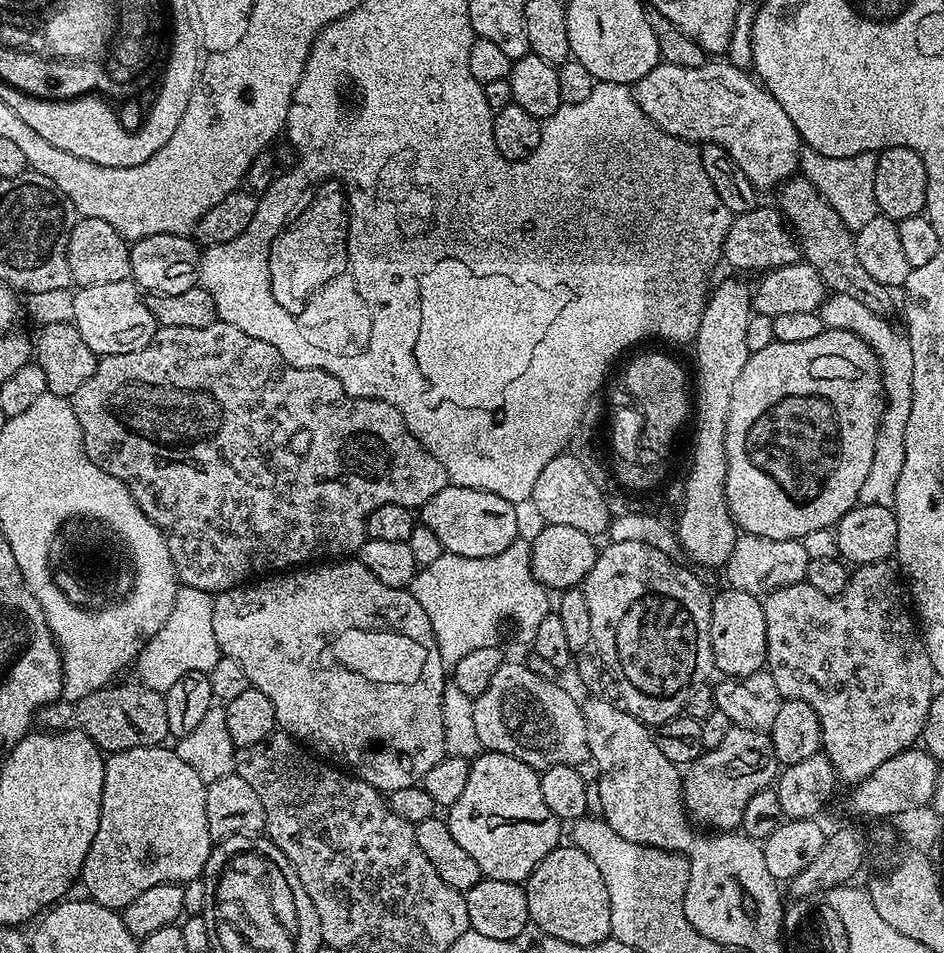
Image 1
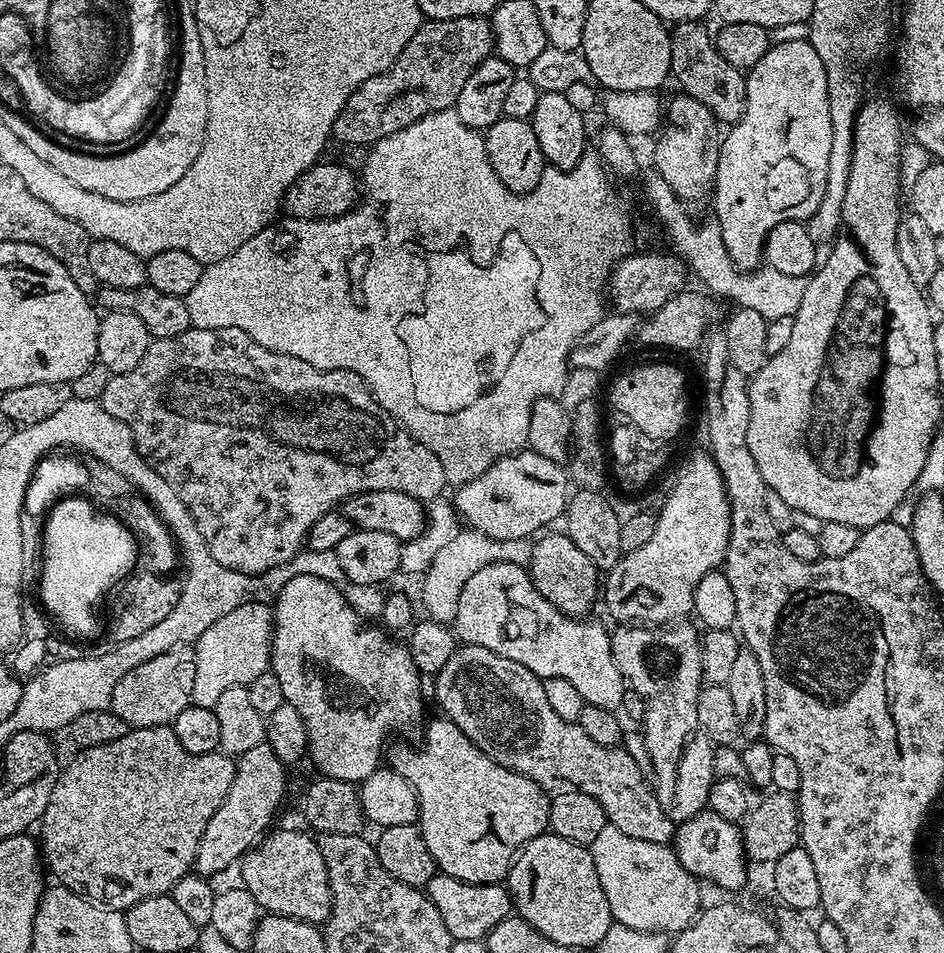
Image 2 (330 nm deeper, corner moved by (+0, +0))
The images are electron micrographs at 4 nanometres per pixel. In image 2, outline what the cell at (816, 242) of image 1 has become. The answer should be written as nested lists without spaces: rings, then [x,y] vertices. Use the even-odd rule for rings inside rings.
[[[687,20],[671,29],[670,76],[680,83],[679,91],[683,95],[702,102],[702,106],[706,106],[721,125],[731,126],[744,117],[748,78],[741,69],[730,66],[730,62],[718,54],[713,33],[708,33],[706,25],[698,20]]]

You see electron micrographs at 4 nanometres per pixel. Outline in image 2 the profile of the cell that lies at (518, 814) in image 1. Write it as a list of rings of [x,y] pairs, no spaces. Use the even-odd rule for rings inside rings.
[[[447,718],[439,719],[432,721],[429,719],[427,721],[427,724],[429,723],[428,733],[424,736],[424,745],[421,748],[411,748],[410,745],[404,744],[401,748],[394,749],[393,752],[391,749],[390,767],[398,774],[402,774],[402,778],[406,778],[406,782],[410,782],[410,786],[414,786],[416,797],[420,803],[418,823],[422,830],[422,838],[426,838],[426,846],[429,847],[430,854],[434,854],[434,862],[443,875],[450,878],[458,878],[462,882],[470,882],[471,884],[499,884],[507,881],[508,871],[512,868],[512,861],[516,859],[520,849],[530,843],[535,836],[545,835],[548,828],[549,797],[544,789],[539,788],[530,778],[526,778],[522,774],[518,774],[514,770],[494,762],[494,758],[490,758],[470,738],[466,738],[466,734],[462,734],[462,730],[458,730],[458,726],[452,720]]]

